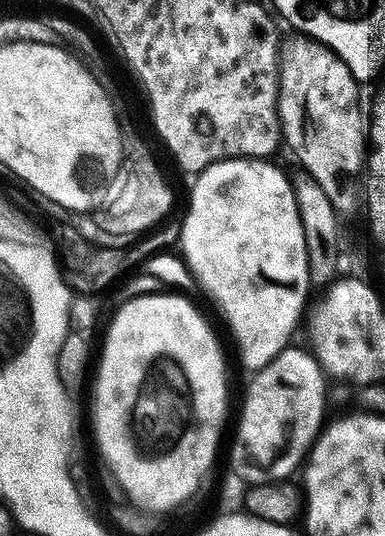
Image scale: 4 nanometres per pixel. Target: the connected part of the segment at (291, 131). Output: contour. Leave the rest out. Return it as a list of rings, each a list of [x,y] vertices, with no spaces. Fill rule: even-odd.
[[[292,33],[278,47],[276,76],[276,112],[280,114],[283,142],[296,154],[301,168],[322,185],[322,193],[330,197],[337,212],[352,211],[356,207],[356,178],[361,178],[366,163],[366,119],[360,116],[360,91],[350,69],[335,53],[316,39]]]

